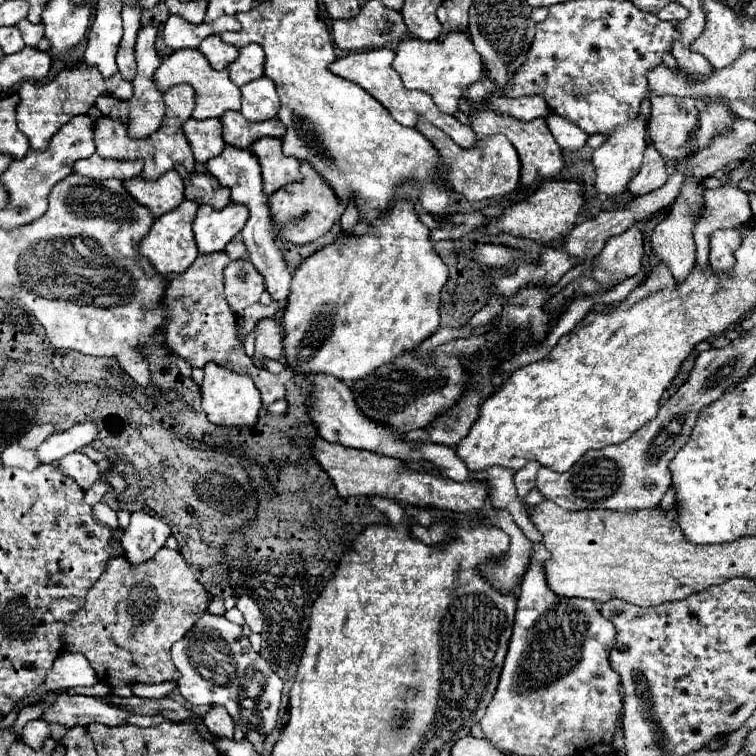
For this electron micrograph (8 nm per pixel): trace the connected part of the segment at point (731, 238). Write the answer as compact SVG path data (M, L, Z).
M736 227L718 229L710 235L710 265L714 273L724 273L734 267L734 251L740 247L742 235Z

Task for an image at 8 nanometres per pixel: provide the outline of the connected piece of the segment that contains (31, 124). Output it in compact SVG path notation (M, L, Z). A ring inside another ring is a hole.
M80 65L76 69L66 69L62 73L58 73L50 83L46 85L32 85L32 83L22 83L18 95L20 95L20 103L16 107L16 119L18 119L18 129L28 137L30 141L30 149L34 151L44 151L52 139L52 135L64 125L68 123L74 115L86 115L90 107L94 107L96 99L100 95L112 93L116 99L128 101L132 97L132 85L128 81L124 81L120 75L114 75L110 81L102 79L100 71L96 71L96 67L88 69L86 65Z

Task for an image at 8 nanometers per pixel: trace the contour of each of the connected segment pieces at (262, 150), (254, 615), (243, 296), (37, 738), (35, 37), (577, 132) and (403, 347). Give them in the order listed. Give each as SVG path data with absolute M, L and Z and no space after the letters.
M262 137L250 147L250 151L260 161L266 195L272 195L286 183L300 179L296 157L286 157L280 147L282 147L282 141L276 137Z
M240 595L236 607L244 615L246 625L252 629L252 633L260 633L262 631L262 625L264 625L264 617L262 617L262 611L258 609L256 601L252 597L248 597L248 595Z
M248 259L232 261L224 271L224 293L234 313L258 303L260 295L266 291L262 275L252 267Z
M36 719L36 721L28 721L22 729L22 741L32 747L32 749L40 749L44 747L46 739L50 737L50 725L44 723L44 719Z
M22 19L22 21L18 23L18 29L20 29L20 33L22 33L24 43L30 45L30 47L36 47L36 45L42 41L42 37L44 37L44 25L42 25L42 23L34 25L34 23L30 23L28 19Z
M550 113L546 117L546 123L548 123L548 127L550 127L550 131L552 131L554 139L556 139L556 143L562 149L578 151L588 141L588 135L580 127L576 127L572 121L568 121L568 119L564 119L564 117L556 115L556 113Z
M398 201L384 221L370 225L364 235L354 235L340 245L326 245L298 265L292 277L288 303L278 317L284 365L296 375L326 373L344 383L372 375L384 363L416 349L438 329L440 291L448 279L448 267L430 245L428 227L418 221L412 201Z

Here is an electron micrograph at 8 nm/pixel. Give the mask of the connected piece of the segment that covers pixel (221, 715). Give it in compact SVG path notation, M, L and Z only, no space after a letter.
M218 705L212 707L204 717L204 723L210 729L210 733L216 737L230 739L234 735L234 721L228 715L228 711L224 711L224 707L218 707Z

